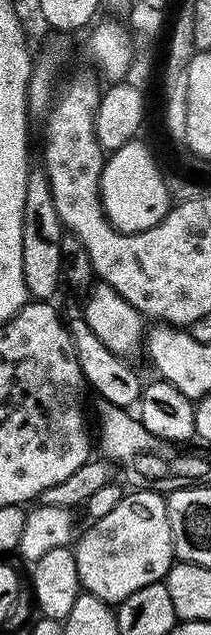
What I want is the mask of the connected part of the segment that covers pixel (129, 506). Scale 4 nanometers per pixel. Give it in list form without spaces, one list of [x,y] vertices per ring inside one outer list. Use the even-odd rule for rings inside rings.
[[[146,489],[132,492],[124,494],[117,509],[94,520],[73,547],[80,588],[110,605],[118,605],[125,597],[137,593],[137,589],[145,589],[145,585],[166,580],[167,570],[175,559],[166,498],[160,492]]]

